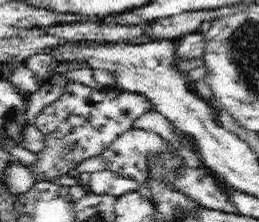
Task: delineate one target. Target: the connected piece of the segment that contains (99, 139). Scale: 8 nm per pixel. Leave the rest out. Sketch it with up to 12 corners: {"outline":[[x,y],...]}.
{"outline":[[69,81],[36,116],[39,182],[72,175],[154,109]]}

